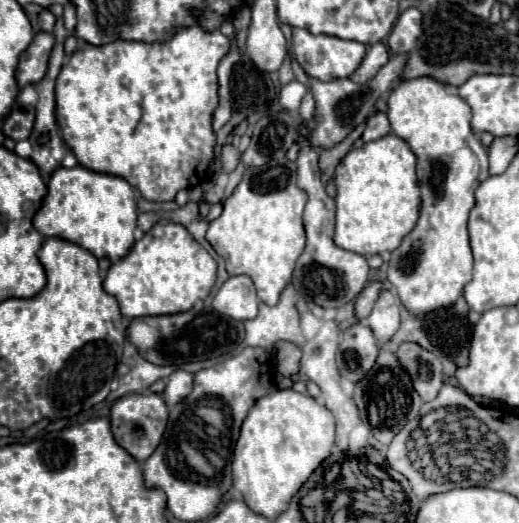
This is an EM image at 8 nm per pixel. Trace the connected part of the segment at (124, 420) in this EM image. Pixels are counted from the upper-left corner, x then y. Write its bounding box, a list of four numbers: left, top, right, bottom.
[110,393,168,461]

